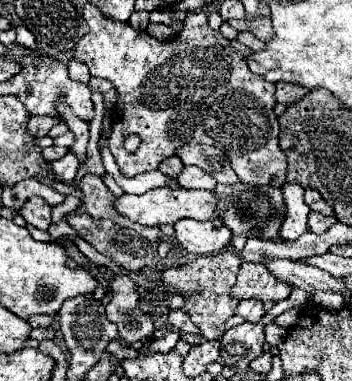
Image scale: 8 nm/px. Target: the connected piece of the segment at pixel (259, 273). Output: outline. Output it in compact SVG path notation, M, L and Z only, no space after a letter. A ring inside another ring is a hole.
M243 262L237 274L237 284L231 288L237 300L273 300L279 302L291 294L291 286L285 282L275 280L263 264Z

